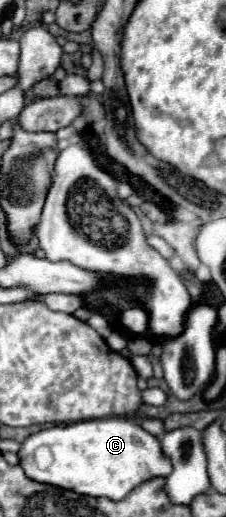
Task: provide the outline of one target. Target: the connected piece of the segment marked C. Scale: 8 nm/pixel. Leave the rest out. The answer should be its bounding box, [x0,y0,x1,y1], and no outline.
[17,418,173,500]

